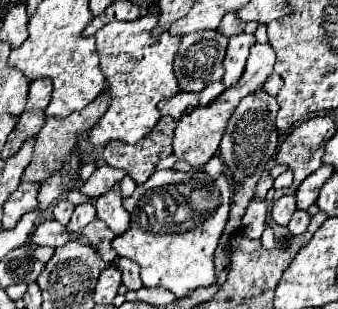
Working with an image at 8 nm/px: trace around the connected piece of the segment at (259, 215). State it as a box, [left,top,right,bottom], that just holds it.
[242,199,268,239]

